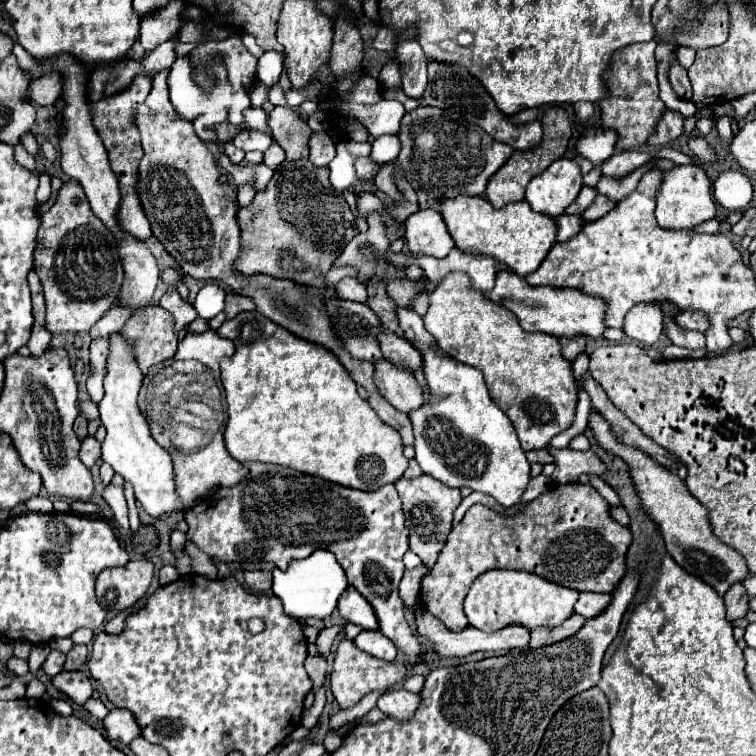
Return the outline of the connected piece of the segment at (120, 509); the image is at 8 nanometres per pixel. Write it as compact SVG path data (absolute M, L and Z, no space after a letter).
M107 486L103 494L107 496L107 504L111 506L113 516L115 516L115 520L119 522L119 526L121 526L121 528L125 528L125 530L129 530L127 502L125 502L125 496L123 496L123 488L117 488L117 486Z

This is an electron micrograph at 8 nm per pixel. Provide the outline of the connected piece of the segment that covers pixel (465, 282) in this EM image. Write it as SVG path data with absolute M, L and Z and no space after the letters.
M459 272L449 274L431 292L429 312L423 320L425 320L425 330L435 338L435 342L441 346L443 352L483 372L485 384L489 388L493 402L513 422L521 448L525 452L547 448L549 440L555 434L567 430L573 424L575 408L577 408L577 386L573 378L573 364L561 354L561 344L555 336L549 336L543 332L525 332L519 326L519 320L509 310L503 310L501 306L491 302L483 292L471 290L469 278Z

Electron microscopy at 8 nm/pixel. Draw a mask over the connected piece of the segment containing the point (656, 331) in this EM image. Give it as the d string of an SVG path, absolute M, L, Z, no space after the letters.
M639 304L633 310L629 310L625 318L623 330L629 338L645 342L647 346L653 346L659 342L659 336L663 334L663 312L659 306L651 304Z

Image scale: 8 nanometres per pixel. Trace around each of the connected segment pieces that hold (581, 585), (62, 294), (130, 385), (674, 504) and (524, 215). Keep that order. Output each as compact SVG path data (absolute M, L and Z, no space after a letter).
M567 484L567 486L551 486L545 494L535 498L525 506L517 516L501 516L491 508L475 504L467 510L463 520L451 530L445 548L433 572L429 572L421 582L421 602L425 608L437 616L449 630L459 632L467 626L467 616L461 612L463 598L467 594L467 586L483 574L483 570L491 568L517 568L535 572L555 584L579 590L579 592L611 592L613 586L625 574L625 554L631 544L629 528L617 524L611 518L611 508L607 500L591 486L591 484Z
M65 182L53 208L41 218L35 248L35 272L43 284L49 332L89 332L111 308L123 284L117 248L113 232L93 214L79 182Z
M113 334L109 366L105 376L105 396L99 402L99 416L103 426L107 428L101 460L111 464L113 470L125 478L125 482L133 484L135 498L143 504L143 508L153 518L159 518L167 512L181 510L183 506L179 506L179 498L175 494L171 456L167 454L165 448L161 448L151 438L147 420L141 416L137 408L137 394L139 394L141 382L143 382L143 374L135 366L131 346L119 334Z
M595 410L589 416L589 428L595 432L595 438L599 440L599 444L605 450L621 456L629 464L629 472L635 482L637 496L641 498L643 510L657 522L657 526L661 528L667 552L673 556L673 560L683 570L687 570L689 574L693 574L699 580L703 580L705 584L709 584L721 596L731 588L733 582L747 578L749 568L745 564L745 558L737 550L733 550L731 546L727 546L719 538L715 538L715 534L711 530L711 518L707 514L707 508L703 504L699 504L689 494L683 480L679 480L675 474L665 470L663 466L659 466L655 460L645 456L641 450L633 450L633 448L617 442L609 430L609 424Z
M457 196L441 202L441 214L449 228L455 246L473 254L491 256L507 264L519 276L527 276L539 268L545 260L551 246L557 242L557 224L553 218L547 218L531 210L527 200L513 202L495 210L483 196Z

